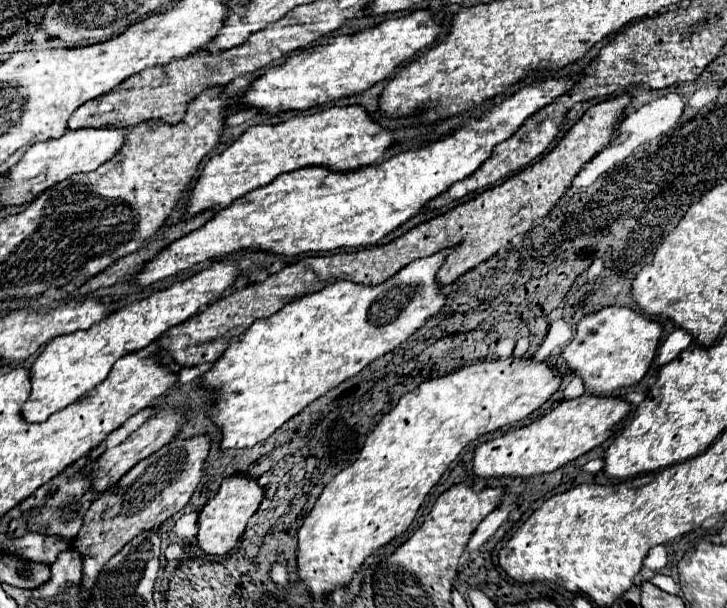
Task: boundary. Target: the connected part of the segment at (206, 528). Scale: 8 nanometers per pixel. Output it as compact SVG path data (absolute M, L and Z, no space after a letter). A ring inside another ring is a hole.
M231 475L223 479L217 495L199 513L199 533L197 533L199 547L209 555L229 553L243 535L253 513L259 509L261 499L263 499L263 489L255 479L245 475Z

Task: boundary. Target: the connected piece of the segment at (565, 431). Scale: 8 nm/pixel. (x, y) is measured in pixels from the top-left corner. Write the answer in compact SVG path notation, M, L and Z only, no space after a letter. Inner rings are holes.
M585 393L577 399L563 401L545 417L479 445L475 449L473 471L479 477L533 477L551 473L607 441L629 413L631 403L611 395Z

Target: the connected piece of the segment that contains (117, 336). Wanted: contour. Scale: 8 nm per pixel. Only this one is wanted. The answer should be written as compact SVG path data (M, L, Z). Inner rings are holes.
M235 261L229 263L213 263L209 269L171 285L165 291L157 291L147 299L125 305L123 309L107 315L103 321L95 323L85 331L77 331L71 335L55 337L35 359L31 367L31 395L21 407L23 419L29 423L43 423L55 411L75 403L89 389L97 387L111 371L113 363L127 353L135 353L149 343L153 343L167 329L187 321L193 317L203 305L213 303L221 297L231 283L237 279Z

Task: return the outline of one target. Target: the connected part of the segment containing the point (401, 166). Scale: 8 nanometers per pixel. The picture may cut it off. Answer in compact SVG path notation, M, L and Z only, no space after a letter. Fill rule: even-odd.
M577 75L545 79L523 87L501 105L487 111L479 121L469 119L453 135L421 149L399 153L377 167L361 167L351 173L337 173L325 167L305 167L279 175L269 185L239 197L229 207L215 213L203 227L167 245L147 261L131 281L145 287L201 261L245 249L297 257L309 251L327 253L345 247L375 245L393 229L403 225L411 215L419 213L433 197L479 169L497 143L509 139L527 117L563 95L575 79Z

